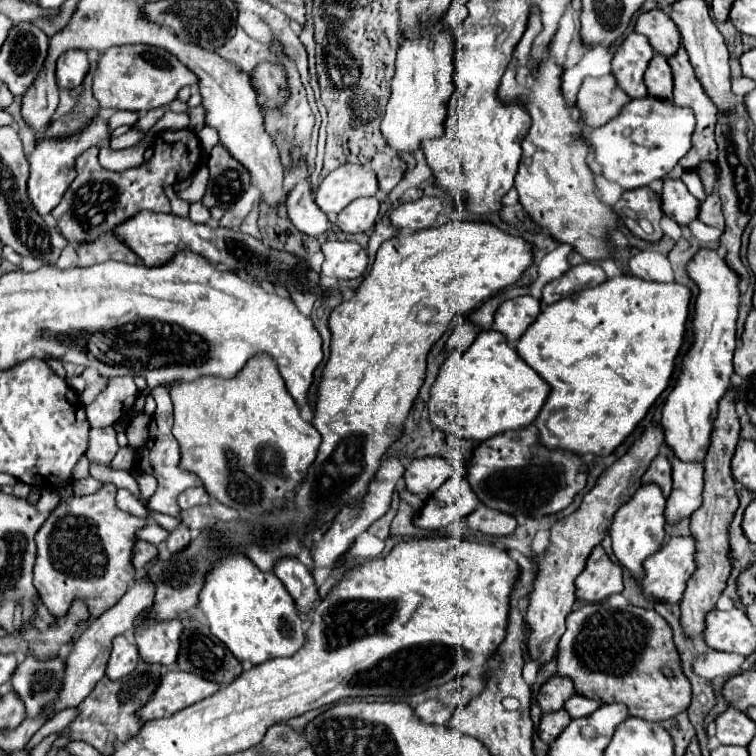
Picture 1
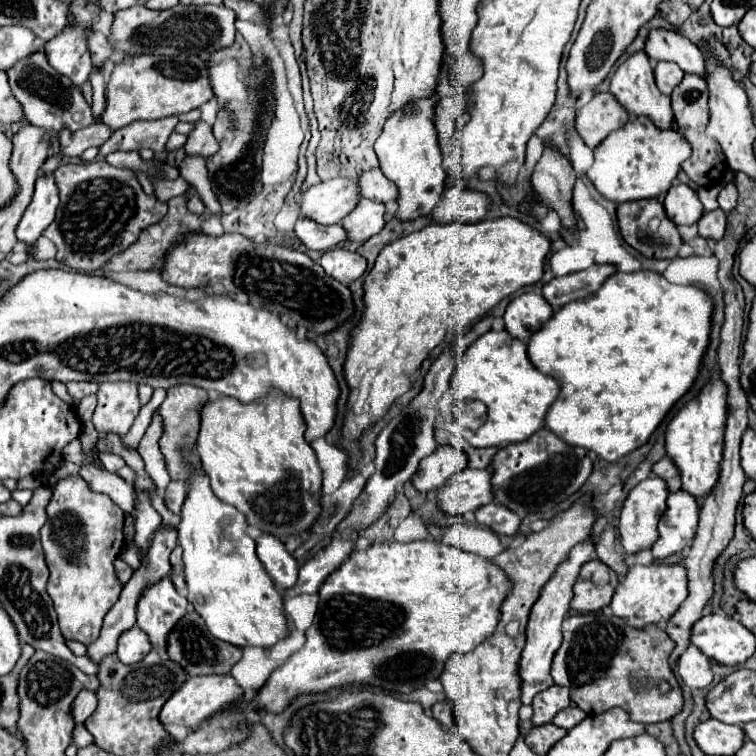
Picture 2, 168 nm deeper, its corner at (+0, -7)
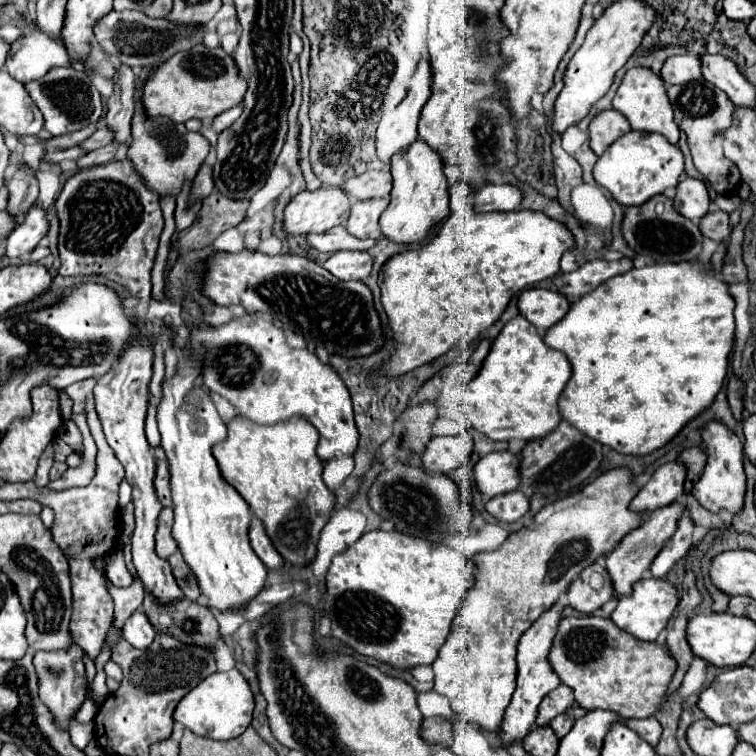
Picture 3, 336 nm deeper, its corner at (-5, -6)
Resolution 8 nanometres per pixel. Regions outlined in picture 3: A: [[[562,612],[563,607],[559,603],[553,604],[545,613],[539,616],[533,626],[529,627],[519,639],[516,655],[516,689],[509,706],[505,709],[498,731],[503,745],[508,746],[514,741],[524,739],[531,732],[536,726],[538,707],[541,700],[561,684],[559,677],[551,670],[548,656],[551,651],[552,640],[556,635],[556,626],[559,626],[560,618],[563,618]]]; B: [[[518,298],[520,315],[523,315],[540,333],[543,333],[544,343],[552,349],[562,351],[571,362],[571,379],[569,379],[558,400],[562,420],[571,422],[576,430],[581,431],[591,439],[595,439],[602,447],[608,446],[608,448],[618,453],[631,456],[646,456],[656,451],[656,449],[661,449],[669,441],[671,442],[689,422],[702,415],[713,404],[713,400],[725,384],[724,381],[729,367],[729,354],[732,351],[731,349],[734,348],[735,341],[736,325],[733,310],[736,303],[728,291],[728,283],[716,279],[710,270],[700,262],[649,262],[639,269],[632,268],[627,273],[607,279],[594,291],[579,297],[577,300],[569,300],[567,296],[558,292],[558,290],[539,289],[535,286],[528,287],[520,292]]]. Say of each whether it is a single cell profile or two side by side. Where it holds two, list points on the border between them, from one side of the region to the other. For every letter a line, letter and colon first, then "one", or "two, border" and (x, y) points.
A: one
B: two, border (572, 300), (569, 309), (564, 315), (543, 333)

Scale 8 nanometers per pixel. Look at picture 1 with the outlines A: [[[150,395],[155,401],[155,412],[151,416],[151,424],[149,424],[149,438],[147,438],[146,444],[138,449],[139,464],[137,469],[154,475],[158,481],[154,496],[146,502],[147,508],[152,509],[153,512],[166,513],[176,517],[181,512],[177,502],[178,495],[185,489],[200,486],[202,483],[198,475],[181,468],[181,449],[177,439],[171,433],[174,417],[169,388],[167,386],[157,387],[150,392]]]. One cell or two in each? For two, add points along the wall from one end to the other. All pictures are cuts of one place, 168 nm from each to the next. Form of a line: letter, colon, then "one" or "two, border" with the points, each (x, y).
A: one

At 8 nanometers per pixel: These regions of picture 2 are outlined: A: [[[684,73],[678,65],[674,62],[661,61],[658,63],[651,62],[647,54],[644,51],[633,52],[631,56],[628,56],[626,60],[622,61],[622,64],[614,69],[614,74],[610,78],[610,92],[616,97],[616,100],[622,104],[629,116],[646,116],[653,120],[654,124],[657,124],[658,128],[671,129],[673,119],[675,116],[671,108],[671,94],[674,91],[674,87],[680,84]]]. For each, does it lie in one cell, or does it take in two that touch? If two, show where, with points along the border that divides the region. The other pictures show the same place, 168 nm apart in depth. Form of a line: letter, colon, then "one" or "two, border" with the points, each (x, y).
A: two, border (654, 63), (652, 71), (655, 86), (659, 91), (670, 97)

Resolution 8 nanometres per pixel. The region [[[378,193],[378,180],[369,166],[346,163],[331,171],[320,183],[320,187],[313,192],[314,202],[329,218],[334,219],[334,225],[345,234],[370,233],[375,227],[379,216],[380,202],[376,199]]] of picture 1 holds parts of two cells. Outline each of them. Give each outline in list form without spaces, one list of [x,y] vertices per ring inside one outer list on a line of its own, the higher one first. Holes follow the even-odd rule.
[[[346,163],[322,180],[313,197],[319,209],[334,219],[354,199],[377,193],[378,180],[369,166]]]
[[[376,196],[354,199],[335,216],[334,225],[345,234],[370,233],[377,222],[380,204]]]

